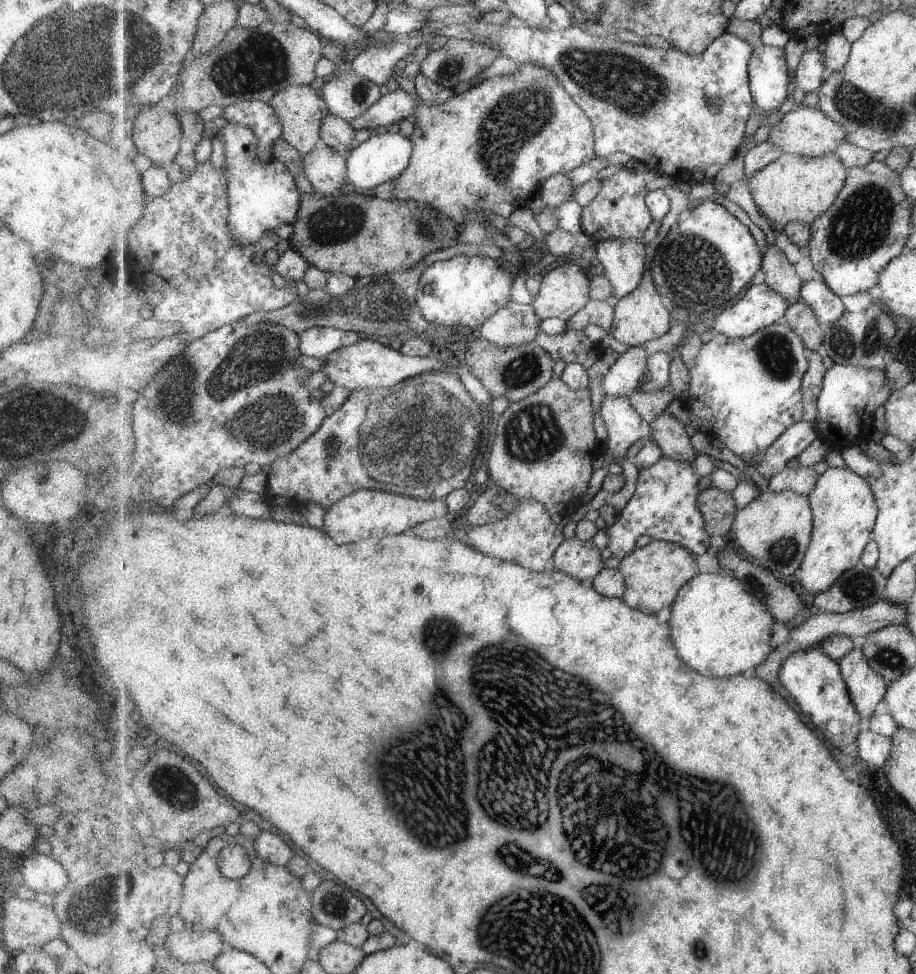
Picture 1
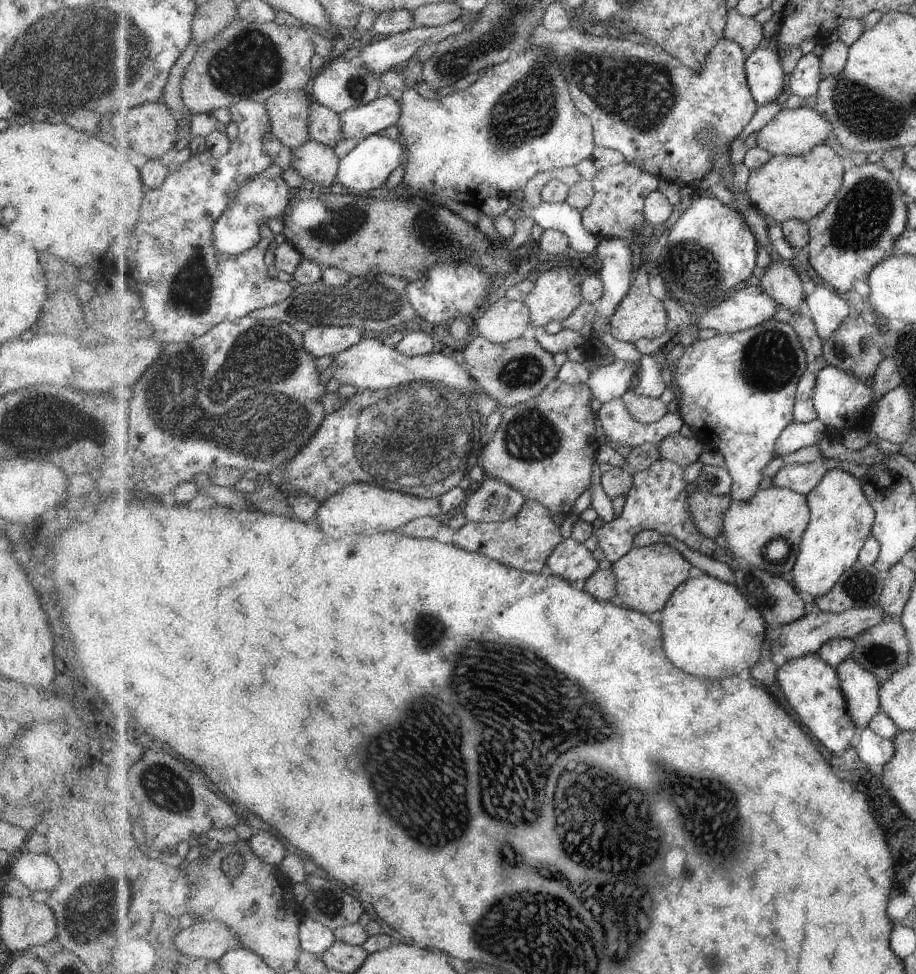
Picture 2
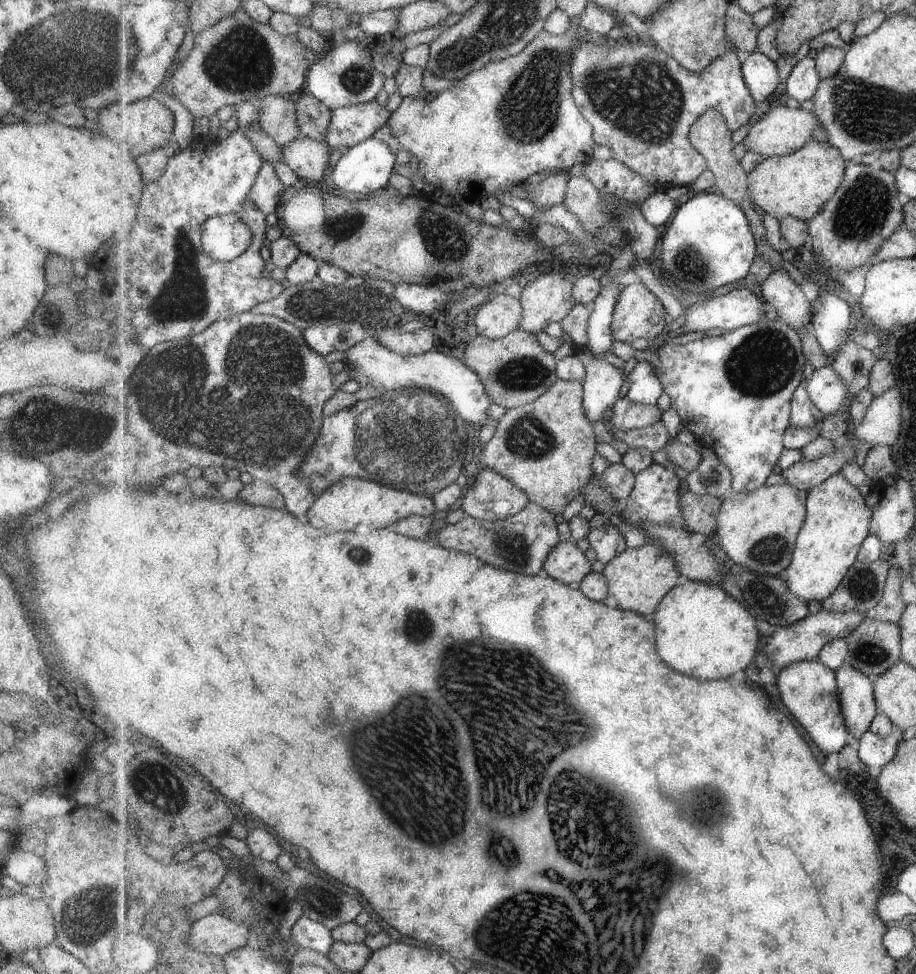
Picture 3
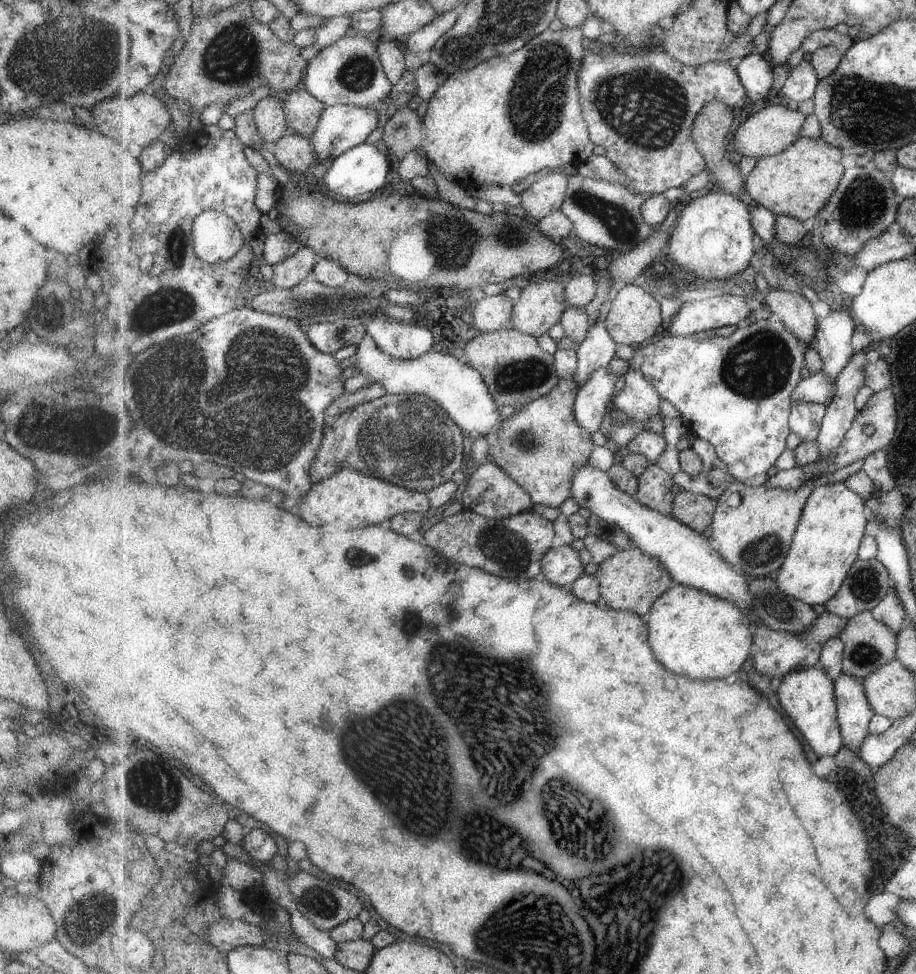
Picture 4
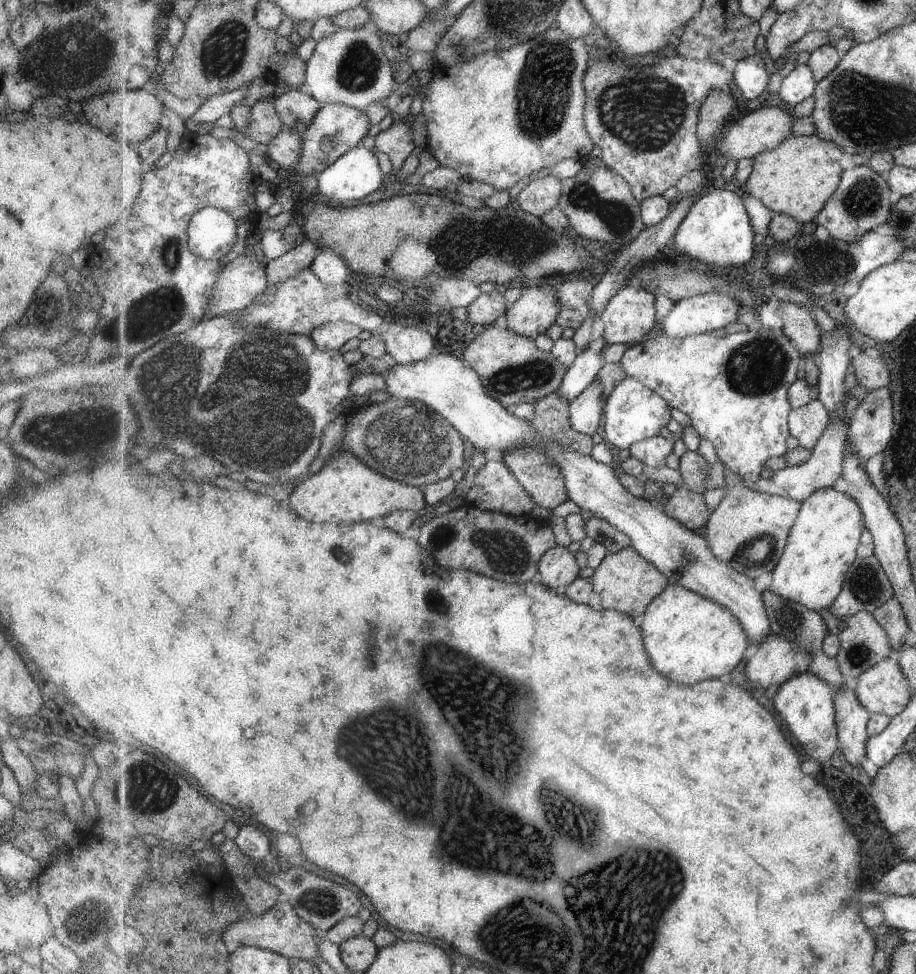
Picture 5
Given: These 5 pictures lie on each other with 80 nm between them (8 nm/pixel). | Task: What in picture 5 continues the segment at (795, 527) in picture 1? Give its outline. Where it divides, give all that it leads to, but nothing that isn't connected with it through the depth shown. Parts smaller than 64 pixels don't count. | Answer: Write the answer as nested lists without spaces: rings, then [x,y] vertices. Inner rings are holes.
[[[731,471],[726,477],[725,496],[702,532],[708,538],[715,556],[731,564],[737,572],[752,579],[767,572],[772,573],[785,552],[791,529],[802,511],[804,501],[752,489]]]

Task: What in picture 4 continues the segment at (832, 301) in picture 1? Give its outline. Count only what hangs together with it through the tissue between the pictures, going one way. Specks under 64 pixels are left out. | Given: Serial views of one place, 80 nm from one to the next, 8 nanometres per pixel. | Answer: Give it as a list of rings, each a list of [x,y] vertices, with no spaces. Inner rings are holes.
[[[847,310],[827,311],[828,316],[818,322],[815,341],[811,345],[820,352],[824,360],[823,371],[828,374],[830,381],[836,384],[837,377],[851,357],[857,352],[855,318]]]

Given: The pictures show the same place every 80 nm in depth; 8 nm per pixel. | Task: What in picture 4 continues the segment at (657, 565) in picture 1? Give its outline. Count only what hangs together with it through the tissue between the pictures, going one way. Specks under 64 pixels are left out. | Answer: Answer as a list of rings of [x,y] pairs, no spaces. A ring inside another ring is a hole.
[[[637,546],[620,550],[602,562],[597,576],[601,583],[603,605],[615,610],[636,612],[641,616],[645,616],[647,612],[650,613],[655,601],[675,585],[670,570],[662,560]]]

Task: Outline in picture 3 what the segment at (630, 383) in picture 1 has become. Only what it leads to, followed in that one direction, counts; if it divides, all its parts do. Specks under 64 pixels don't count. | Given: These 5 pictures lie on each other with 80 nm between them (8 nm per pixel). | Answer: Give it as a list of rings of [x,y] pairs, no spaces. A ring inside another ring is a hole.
[[[591,351],[577,355],[586,368],[584,383],[584,407],[593,422],[605,418],[615,402],[626,391],[627,378],[625,369],[598,359]]]

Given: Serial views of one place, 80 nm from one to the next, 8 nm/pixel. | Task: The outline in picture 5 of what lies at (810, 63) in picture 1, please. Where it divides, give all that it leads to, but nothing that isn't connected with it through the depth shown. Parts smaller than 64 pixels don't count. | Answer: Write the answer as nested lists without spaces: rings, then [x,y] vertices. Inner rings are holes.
[[[807,62],[796,66],[781,82],[778,92],[787,109],[792,109],[809,96],[814,96],[818,85],[817,77]]]

